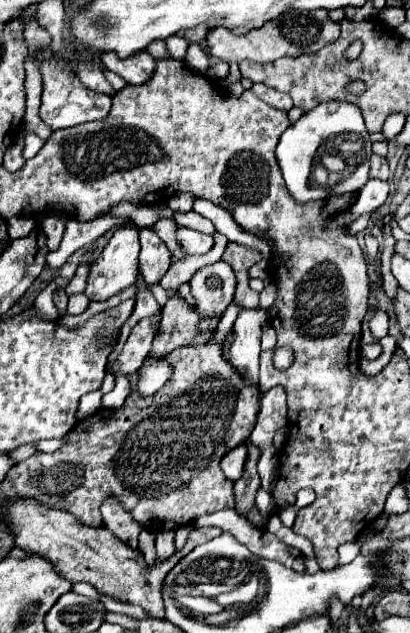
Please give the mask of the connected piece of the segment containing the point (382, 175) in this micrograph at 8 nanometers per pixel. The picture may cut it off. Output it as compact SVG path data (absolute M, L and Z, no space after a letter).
M373 154L370 159L370 179L387 181L389 178L389 164L387 158Z

